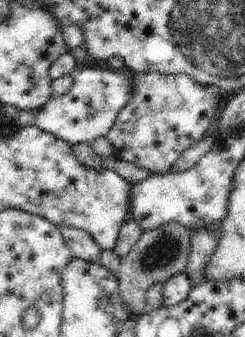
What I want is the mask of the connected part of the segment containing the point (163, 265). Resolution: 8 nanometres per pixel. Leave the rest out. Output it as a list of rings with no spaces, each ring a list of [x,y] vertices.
[[[179,222],[163,224],[157,229],[144,231],[137,243],[133,244],[131,251],[121,258],[116,278],[121,299],[134,321],[146,313],[146,293],[153,284],[165,283],[175,274],[186,271],[190,254],[190,233],[190,229]]]

